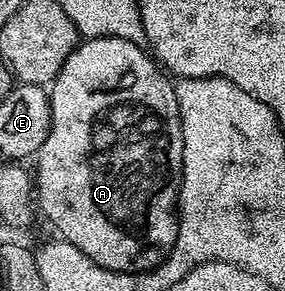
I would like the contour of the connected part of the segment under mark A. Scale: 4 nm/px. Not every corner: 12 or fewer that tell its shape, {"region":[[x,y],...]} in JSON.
{"region":[[78,42],[51,84],[35,203],[112,271],[171,253],[175,83]]}

